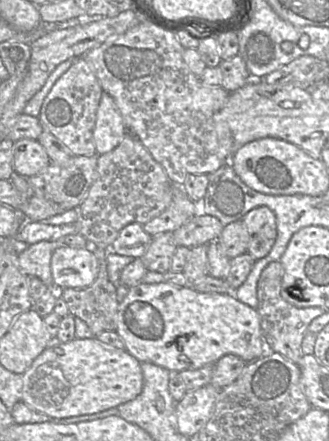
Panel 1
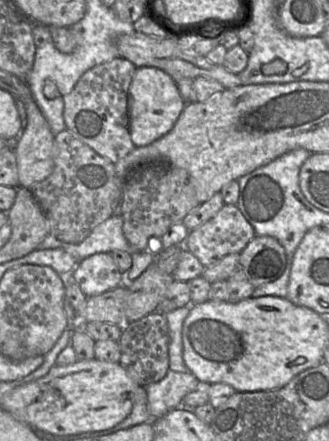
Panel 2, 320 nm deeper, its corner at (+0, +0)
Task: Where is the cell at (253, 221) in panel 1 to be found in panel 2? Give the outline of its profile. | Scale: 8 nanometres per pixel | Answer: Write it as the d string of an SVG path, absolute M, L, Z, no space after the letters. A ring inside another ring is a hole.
M256 235L239 253L239 268L255 288L278 279L286 263L284 247L272 236Z

